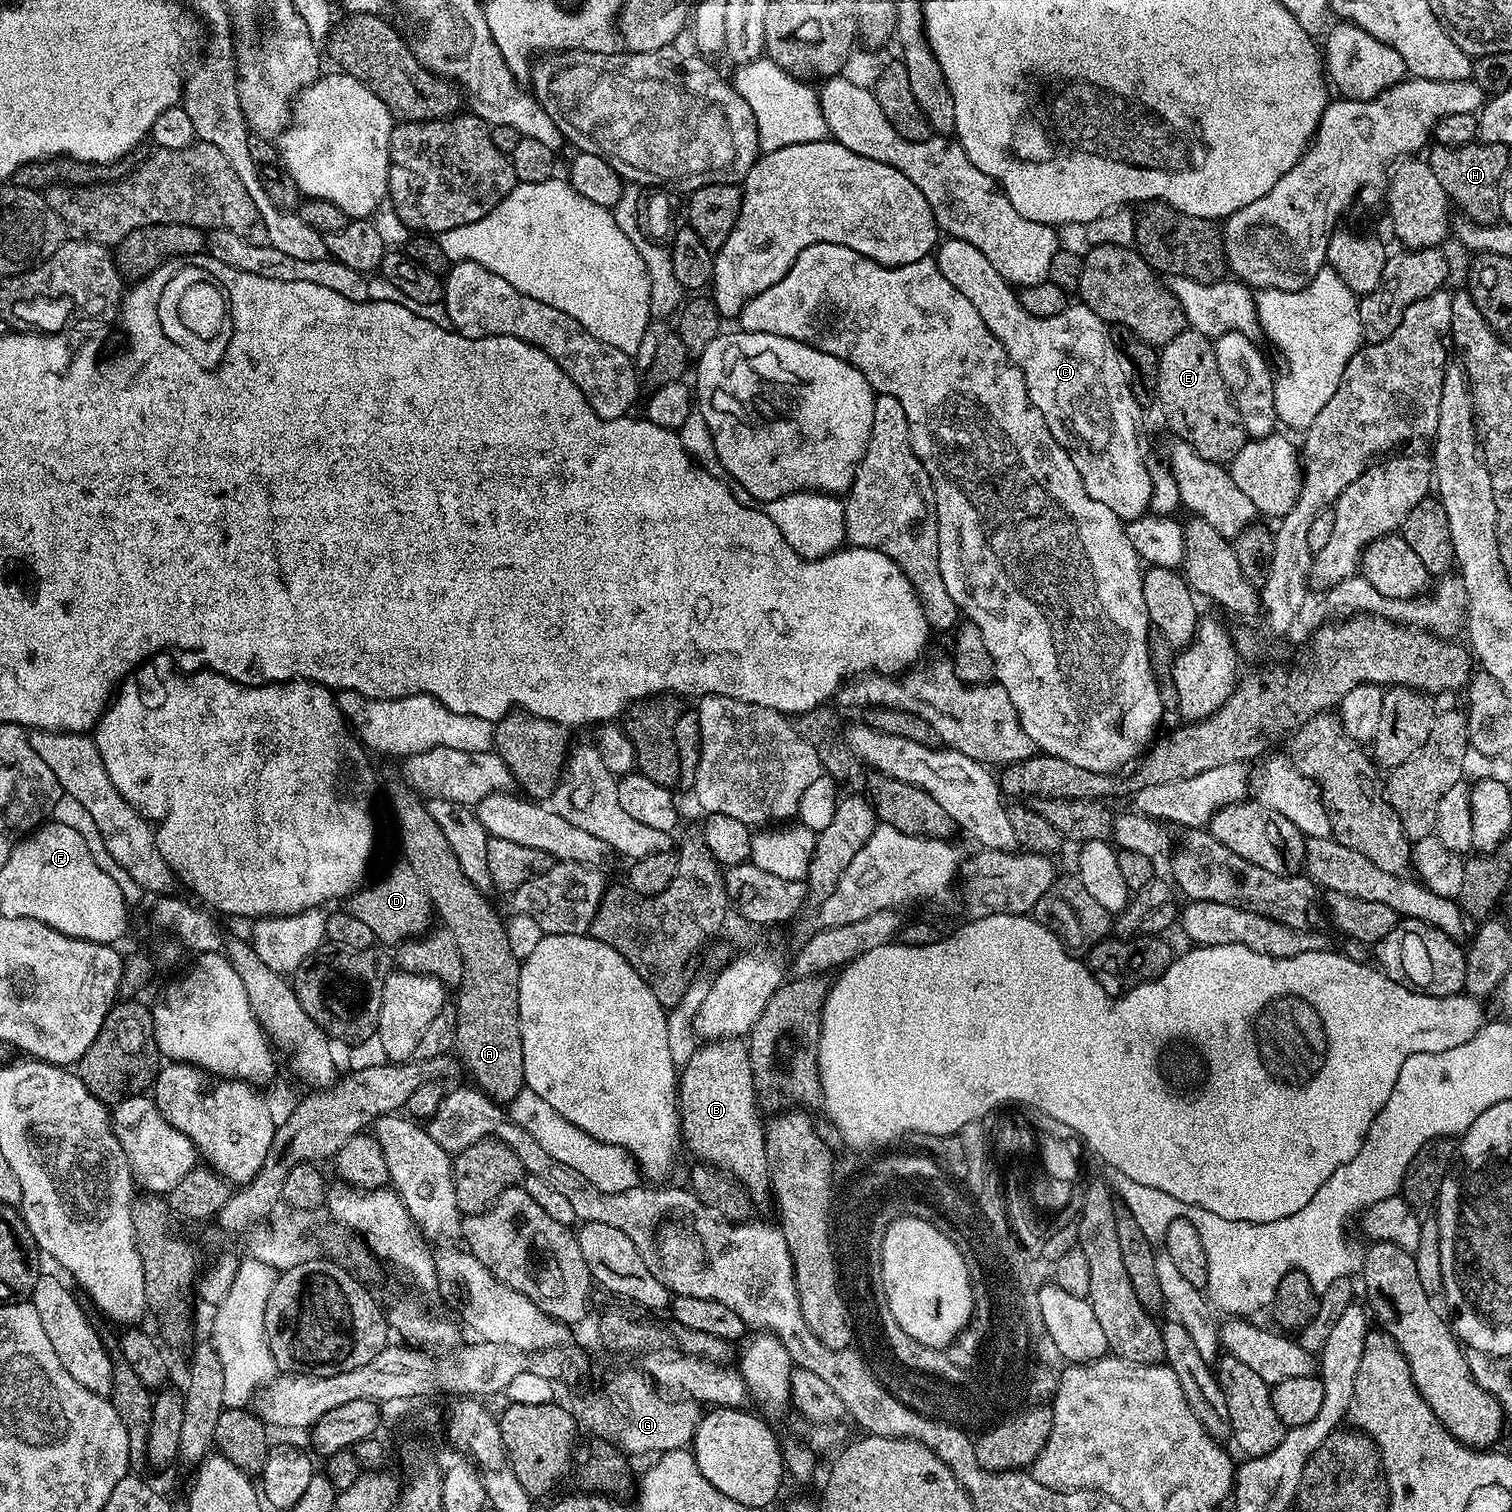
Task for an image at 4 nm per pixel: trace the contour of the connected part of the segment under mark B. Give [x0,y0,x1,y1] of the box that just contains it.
[678,1039,772,1205]

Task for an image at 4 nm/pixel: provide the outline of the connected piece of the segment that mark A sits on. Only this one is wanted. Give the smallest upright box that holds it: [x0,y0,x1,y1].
[382,768,526,1106]

